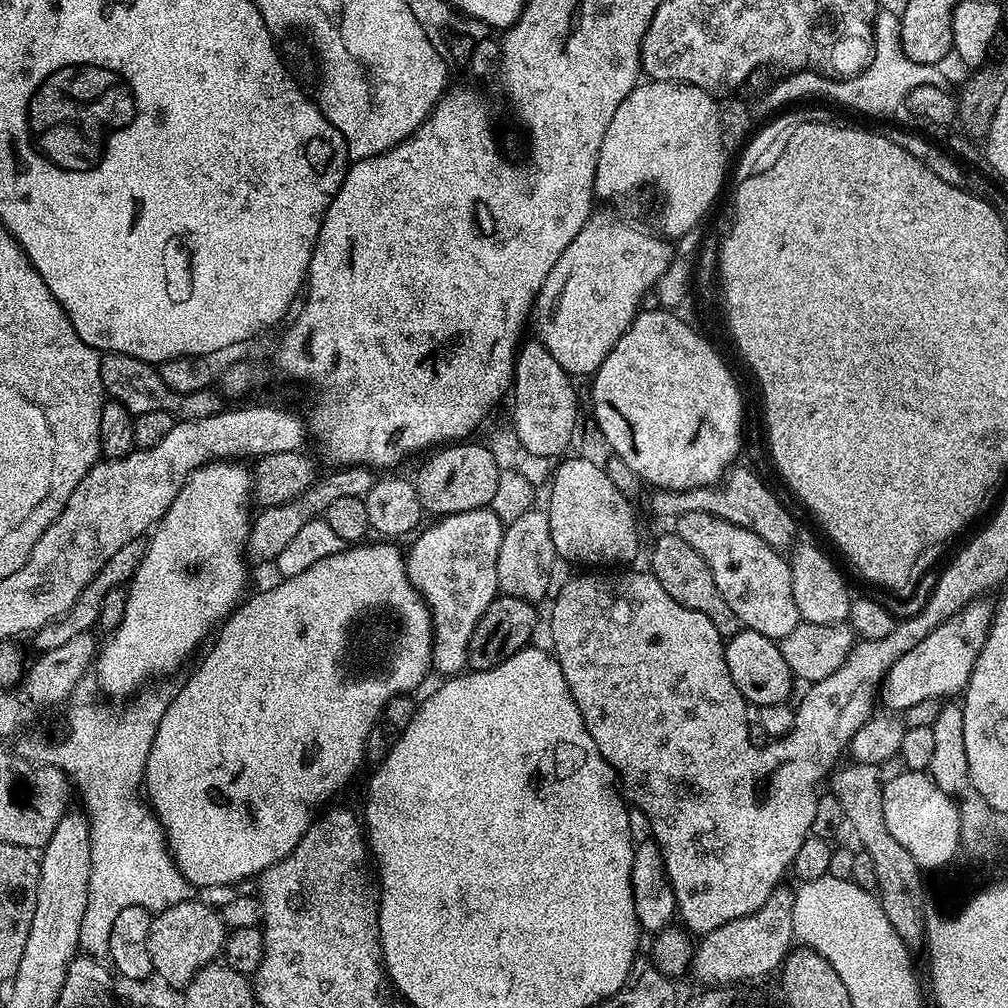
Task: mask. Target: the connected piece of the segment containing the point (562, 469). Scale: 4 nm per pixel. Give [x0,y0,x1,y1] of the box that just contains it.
[546,457,638,566]

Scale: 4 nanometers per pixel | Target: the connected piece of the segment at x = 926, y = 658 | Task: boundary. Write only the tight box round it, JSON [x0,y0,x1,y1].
[878,598,994,710]

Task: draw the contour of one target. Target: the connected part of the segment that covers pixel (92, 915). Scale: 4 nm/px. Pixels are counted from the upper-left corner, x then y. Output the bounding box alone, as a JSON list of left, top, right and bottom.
[18,686,194,958]

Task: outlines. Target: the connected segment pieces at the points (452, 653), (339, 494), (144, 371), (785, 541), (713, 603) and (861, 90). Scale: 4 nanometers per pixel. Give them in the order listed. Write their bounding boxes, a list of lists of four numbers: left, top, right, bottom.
[[406,507,505,678],[246,464,378,562],[100,353,222,420],[652,466,797,550],[650,530,741,638],[837,9,948,116]]

